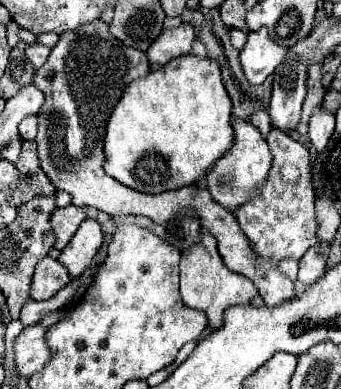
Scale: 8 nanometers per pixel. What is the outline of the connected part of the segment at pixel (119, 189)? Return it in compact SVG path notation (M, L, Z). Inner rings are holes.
M101 20L85 24L79 30L61 34L59 42L51 48L51 54L49 54L47 62L35 72L35 78L33 78L35 86L45 94L45 104L41 106L41 110L37 114L39 130L37 130L37 140L35 140L41 170L47 174L47 178L53 182L53 186L57 190L63 190L63 192L71 194L71 204L73 206L91 206L91 208L97 208L97 210L101 210L105 214L111 214L111 216L115 216L115 214L125 214L125 216L141 214L141 216L151 218L155 224L167 222L175 212L193 210L199 216L201 226L215 236L217 248L219 248L219 254L221 254L225 266L231 272L239 272L239 274L247 276L257 286L259 296L263 298L263 302L267 306L277 306L277 304L289 300L293 296L293 282L279 270L277 264L265 264L263 260L259 260L255 256L255 250L251 248L249 240L245 238L243 230L239 228L237 218L231 212L223 210L223 206L219 206L211 198L207 188L185 186L185 188L163 192L163 194L143 194L143 192L137 192L137 190L131 190L131 188L123 186L121 182L115 182L115 178L111 178L111 176L107 176L103 172L103 162L105 162L103 138L105 138L105 126L107 126L107 120L111 116L111 110L119 102L119 96L121 96L123 88L129 82L145 76L147 72L149 72L147 54L123 46L123 42L119 42L117 38L111 36L107 24L101 22Z

